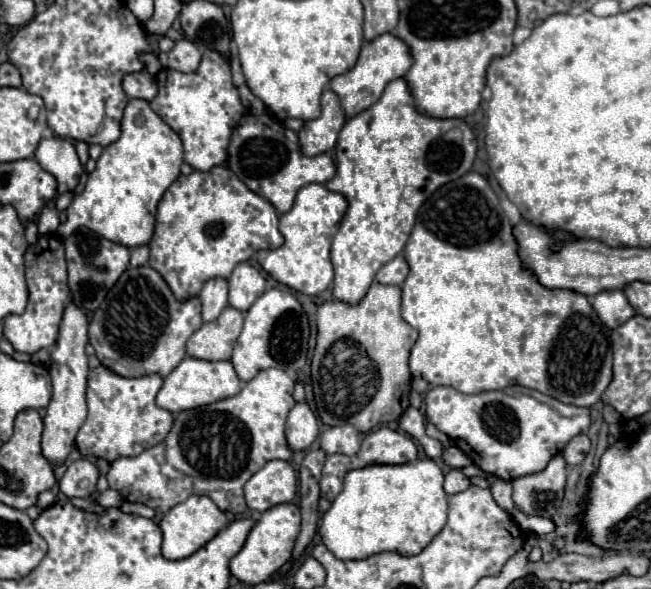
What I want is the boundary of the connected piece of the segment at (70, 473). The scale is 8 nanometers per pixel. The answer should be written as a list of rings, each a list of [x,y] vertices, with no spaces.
[[[79,459],[67,467],[59,481],[59,491],[67,497],[89,497],[97,487],[97,479],[97,467],[87,459]]]

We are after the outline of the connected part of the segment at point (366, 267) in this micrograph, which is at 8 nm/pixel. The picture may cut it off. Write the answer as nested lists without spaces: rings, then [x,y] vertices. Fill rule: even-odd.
[[[403,77],[387,83],[383,95],[375,105],[347,119],[337,139],[337,153],[335,153],[337,175],[325,183],[327,189],[345,195],[349,203],[349,209],[331,245],[331,263],[335,269],[335,281],[333,281],[335,299],[345,301],[349,305],[361,301],[361,297],[373,283],[375,273],[405,249],[405,243],[415,225],[415,215],[423,205],[423,201],[431,197],[443,183],[463,177],[471,169],[475,153],[477,153],[477,139],[471,127],[463,119],[437,119],[419,113],[415,107],[415,99],[409,91],[409,85]]]

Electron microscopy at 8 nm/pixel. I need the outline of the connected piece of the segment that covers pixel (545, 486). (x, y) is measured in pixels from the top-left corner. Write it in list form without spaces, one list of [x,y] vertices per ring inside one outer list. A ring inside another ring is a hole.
[[[555,455],[551,463],[539,471],[513,481],[513,501],[527,515],[553,517],[561,505],[565,489],[565,459]]]

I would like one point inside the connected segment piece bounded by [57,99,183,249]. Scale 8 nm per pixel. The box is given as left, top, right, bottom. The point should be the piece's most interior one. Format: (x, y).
(120, 198)

